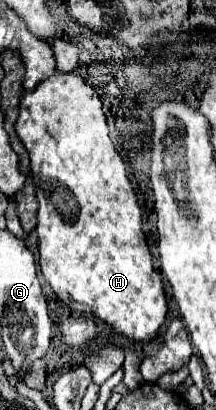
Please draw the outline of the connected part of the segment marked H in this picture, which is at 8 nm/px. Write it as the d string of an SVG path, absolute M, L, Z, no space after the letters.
M56 73L50 79L42 81L36 91L26 93L20 101L20 117L16 121L16 133L22 139L22 143L26 145L28 153L30 153L30 163L32 163L32 177L36 183L36 197L40 203L40 211L38 211L38 251L40 251L40 269L42 275L46 277L46 281L50 283L54 295L66 303L72 311L78 313L92 313L96 315L100 321L104 321L106 325L112 327L112 331L120 333L122 337L136 341L136 343L148 343L154 341L160 333L160 327L166 321L166 313L168 313L168 301L164 295L164 285L162 285L162 277L160 273L154 271L154 263L152 263L152 255L146 243L146 235L142 231L142 211L138 205L138 197L132 189L132 183L126 175L126 165L122 161L122 157L118 155L112 139L108 137L108 125L106 125L106 115L102 111L102 101L98 97L98 93L78 75L78 73Z

